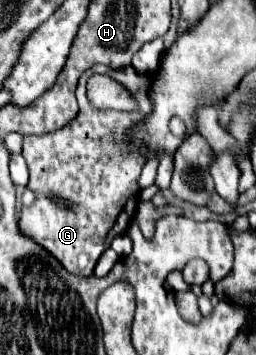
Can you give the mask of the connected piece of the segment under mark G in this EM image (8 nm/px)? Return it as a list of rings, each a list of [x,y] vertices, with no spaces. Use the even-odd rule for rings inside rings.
[[[79,90],[79,100],[81,100],[79,104],[81,104],[83,120],[73,120],[73,124],[67,124],[61,130],[23,140],[23,158],[27,160],[27,166],[31,170],[31,188],[37,194],[37,200],[31,206],[22,209],[20,230],[29,240],[37,242],[51,256],[55,256],[57,262],[65,270],[69,270],[73,276],[89,278],[89,276],[93,276],[93,270],[95,270],[99,256],[109,248],[115,234],[119,234],[115,230],[115,228],[119,228],[117,218],[125,210],[127,196],[129,196],[127,224],[135,214],[137,196],[139,196],[137,178],[139,178],[141,168],[145,164],[145,154],[129,154],[129,146],[123,144],[121,148],[117,148],[117,158],[105,158],[105,150],[111,148],[111,144],[107,144],[109,134],[129,130],[129,126],[133,126],[133,122],[137,122],[137,118],[135,118],[137,110],[123,112],[123,110],[97,110],[97,108],[93,108],[93,120],[91,120],[91,114],[87,110],[87,108],[91,108],[87,102],[87,94],[83,94],[81,90]],[[47,194],[59,194],[63,198],[77,202],[77,210],[61,210],[59,206],[55,206],[53,202],[47,200]]]

